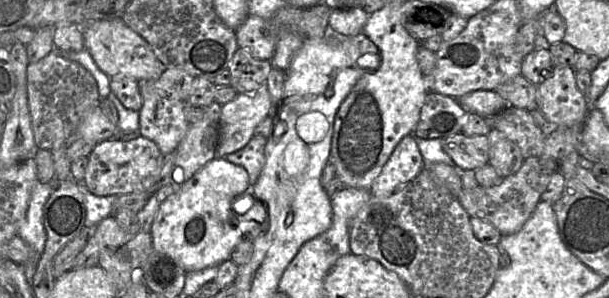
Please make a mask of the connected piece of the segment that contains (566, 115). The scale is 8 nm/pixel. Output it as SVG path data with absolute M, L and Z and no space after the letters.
M569 66L554 67L552 73L537 85L536 100L544 117L556 126L582 126L588 114L588 100L577 87L575 71Z

